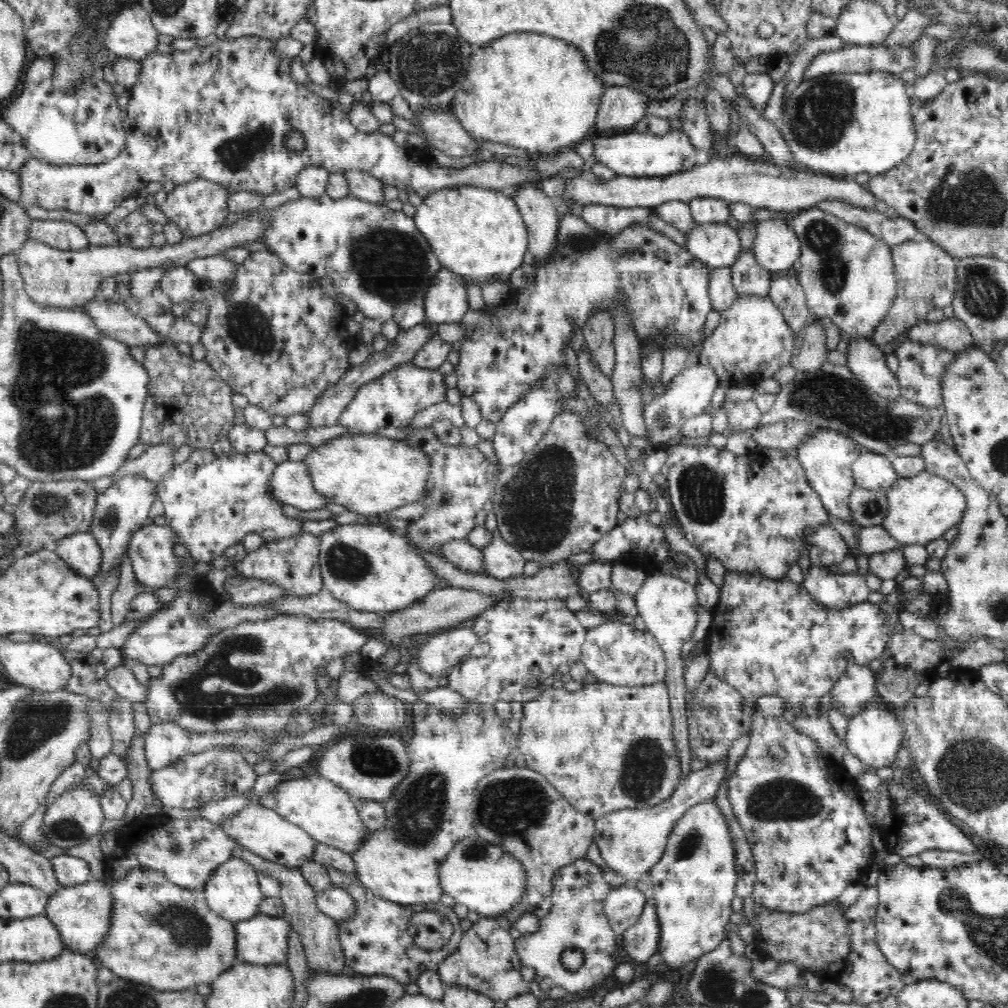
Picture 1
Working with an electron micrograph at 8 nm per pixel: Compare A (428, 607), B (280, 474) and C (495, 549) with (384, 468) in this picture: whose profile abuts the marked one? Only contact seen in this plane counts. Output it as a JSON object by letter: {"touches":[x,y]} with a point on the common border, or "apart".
{"A":"apart","B":{"touches":[313,483]},"C":"apart"}

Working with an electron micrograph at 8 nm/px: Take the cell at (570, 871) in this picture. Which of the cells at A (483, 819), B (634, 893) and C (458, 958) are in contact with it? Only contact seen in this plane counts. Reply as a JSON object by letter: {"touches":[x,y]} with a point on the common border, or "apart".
{"A":{"touches":[552,883]},"B":{"touches":[603,906]},"C":{"touches":[517,954]}}

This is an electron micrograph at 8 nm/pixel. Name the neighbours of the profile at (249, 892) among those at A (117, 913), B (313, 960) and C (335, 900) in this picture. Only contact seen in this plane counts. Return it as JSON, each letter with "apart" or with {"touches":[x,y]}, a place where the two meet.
{"A":{"touches":[213,910]},"B":{"touches":[247,862]},"C":"apart"}

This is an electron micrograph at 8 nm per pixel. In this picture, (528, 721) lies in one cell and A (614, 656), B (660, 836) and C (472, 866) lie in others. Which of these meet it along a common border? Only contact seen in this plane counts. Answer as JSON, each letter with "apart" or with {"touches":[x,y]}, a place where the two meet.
{"A":{"touches":[629,685]},"B":{"touches":[644,806]},"C":"apart"}

